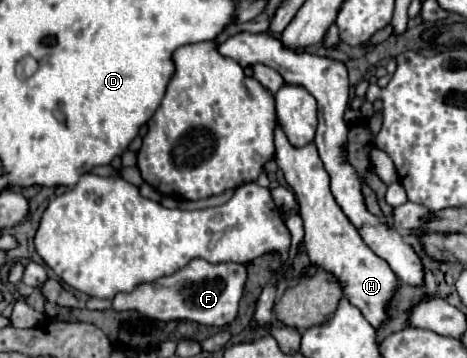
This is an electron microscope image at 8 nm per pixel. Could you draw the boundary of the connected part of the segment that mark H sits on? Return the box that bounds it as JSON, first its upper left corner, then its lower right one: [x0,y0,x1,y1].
[274,123,400,327]

